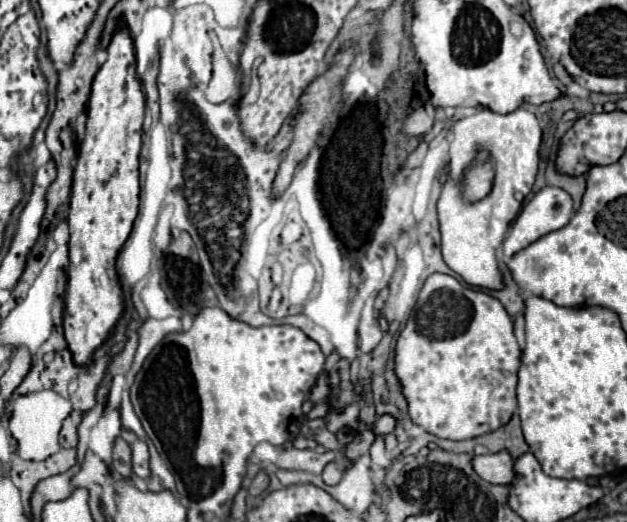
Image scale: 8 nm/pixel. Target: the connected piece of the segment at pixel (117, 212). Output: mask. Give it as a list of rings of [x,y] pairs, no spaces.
[[[124,23],[116,25],[110,45],[106,47],[108,59],[100,65],[96,77],[92,79],[92,89],[88,97],[88,119],[86,133],[78,145],[78,157],[72,177],[72,195],[68,207],[68,227],[70,227],[70,251],[68,251],[68,283],[64,299],[64,333],[68,347],[72,349],[74,361],[86,365],[92,359],[92,353],[106,341],[112,333],[112,327],[122,317],[122,287],[114,269],[116,255],[132,231],[132,223],[138,215],[138,155],[142,143],[142,123],[144,123],[144,103],[142,83],[136,75],[136,53],[134,39],[128,33]]]

